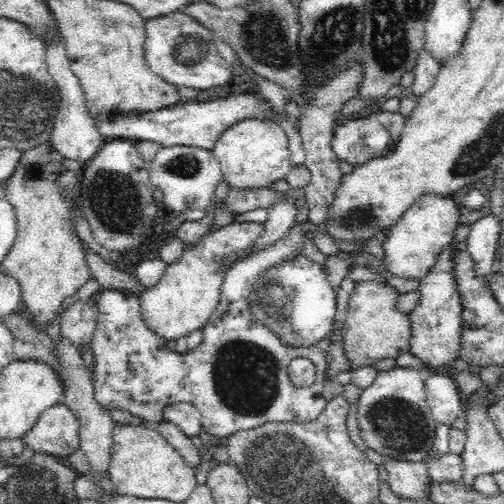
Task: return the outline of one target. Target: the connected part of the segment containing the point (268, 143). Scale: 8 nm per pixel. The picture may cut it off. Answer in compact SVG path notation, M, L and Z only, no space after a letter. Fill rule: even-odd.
M254 118L240 121L233 128L222 132L210 151L220 163L221 179L231 190L238 192L270 189L274 182L284 179L294 165L288 151L287 137L274 121L260 121Z

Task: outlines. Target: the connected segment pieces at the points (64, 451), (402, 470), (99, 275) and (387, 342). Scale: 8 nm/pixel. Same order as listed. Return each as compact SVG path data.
M59 402L40 414L22 440L41 453L68 458L80 449L79 430L79 420L74 412Z
M384 458L384 467L389 473L389 487L399 498L428 501L428 490L433 480L425 460L414 463L408 461L392 461Z
M82 242L81 249L85 253L85 261L91 272L91 278L96 280L101 290L124 290L135 294L148 289L134 275L110 265L104 257L90 249L88 244Z
M356 282L349 297L347 320L342 331L342 349L350 372L373 367L383 360L397 360L410 351L411 323L408 314L398 312L394 292L374 282Z

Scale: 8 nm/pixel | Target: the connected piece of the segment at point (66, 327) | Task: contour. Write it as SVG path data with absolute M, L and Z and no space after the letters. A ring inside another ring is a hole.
M95 297L87 302L76 301L61 313L59 324L62 338L68 339L76 349L91 344L95 334L97 303Z

